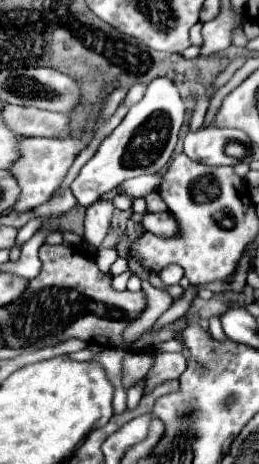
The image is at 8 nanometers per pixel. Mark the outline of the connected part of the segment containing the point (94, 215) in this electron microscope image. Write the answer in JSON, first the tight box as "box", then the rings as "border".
{"box":[83,200,113,247],"border":[[[97,200],[85,210],[83,239],[95,247],[99,247],[111,227],[113,217],[112,200]]]}

